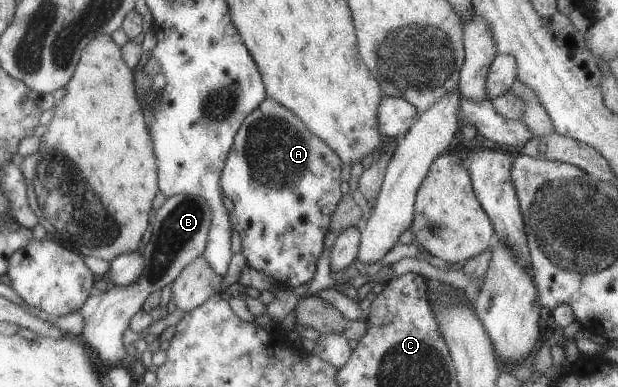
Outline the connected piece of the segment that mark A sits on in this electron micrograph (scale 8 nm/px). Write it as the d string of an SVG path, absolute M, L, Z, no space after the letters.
M263 100L258 108L247 114L223 168L220 184L223 193L235 205L230 222L243 241L242 255L258 272L274 277L279 286L291 289L312 280L316 263L324 251L325 235L330 230L331 216L341 198L341 173L344 165L337 154L303 125L293 112L275 100Z

